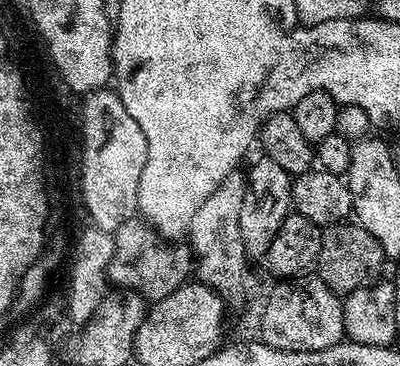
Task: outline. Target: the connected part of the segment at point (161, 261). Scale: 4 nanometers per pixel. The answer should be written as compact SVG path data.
M144 220L124 222L111 235L114 240L114 256L109 265L113 267L113 275L108 277L108 281L112 285L134 290L146 298L146 303L156 304L190 281L195 270L195 254L188 245L168 246L161 242L165 241L162 235Z

